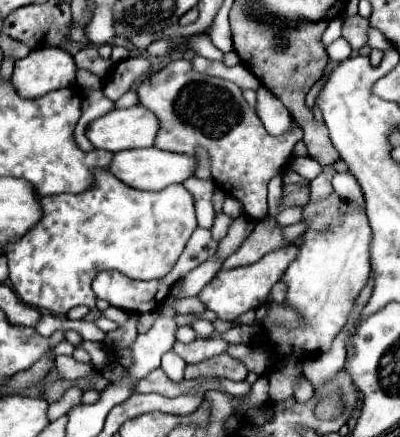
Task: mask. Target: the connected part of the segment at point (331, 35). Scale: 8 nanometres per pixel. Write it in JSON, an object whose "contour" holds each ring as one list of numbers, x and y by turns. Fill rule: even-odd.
{"contour":[[335,18,335,20,329,22,329,28,323,34,323,44,325,46,329,46,331,42,335,42,341,36,341,26,343,26,343,20,341,18]]}

